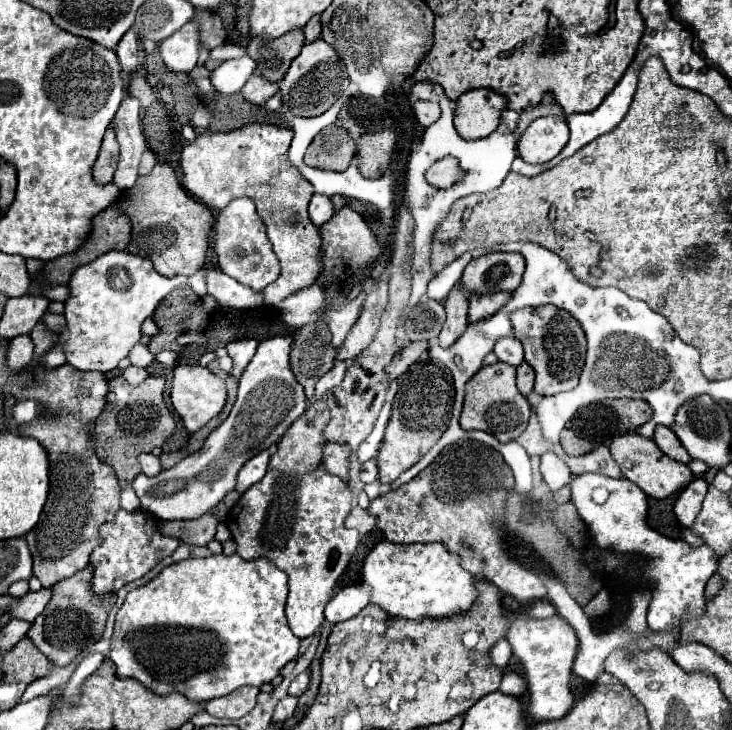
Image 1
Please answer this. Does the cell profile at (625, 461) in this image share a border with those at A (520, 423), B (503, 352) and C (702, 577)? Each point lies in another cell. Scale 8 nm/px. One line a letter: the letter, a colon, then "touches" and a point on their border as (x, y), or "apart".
A: apart
B: apart
C: touches (635, 485)

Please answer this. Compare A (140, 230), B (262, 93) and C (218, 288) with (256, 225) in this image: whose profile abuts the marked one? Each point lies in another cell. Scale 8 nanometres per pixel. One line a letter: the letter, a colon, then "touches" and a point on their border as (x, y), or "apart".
A: touches (214, 223)
B: apart
C: touches (237, 280)

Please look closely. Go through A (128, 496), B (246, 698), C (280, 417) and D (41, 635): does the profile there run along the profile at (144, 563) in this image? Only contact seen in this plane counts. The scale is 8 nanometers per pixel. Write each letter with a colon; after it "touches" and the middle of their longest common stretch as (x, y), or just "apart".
A: touches (130, 511)
B: apart
C: touches (151, 513)
D: touches (91, 580)

